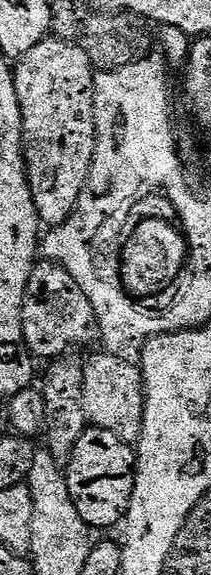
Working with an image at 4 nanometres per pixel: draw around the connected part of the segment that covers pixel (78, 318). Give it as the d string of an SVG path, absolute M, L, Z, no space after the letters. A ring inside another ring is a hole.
M39 260L28 281L22 304L22 340L35 358L65 358L69 349L92 329L92 310L87 293L55 261Z

